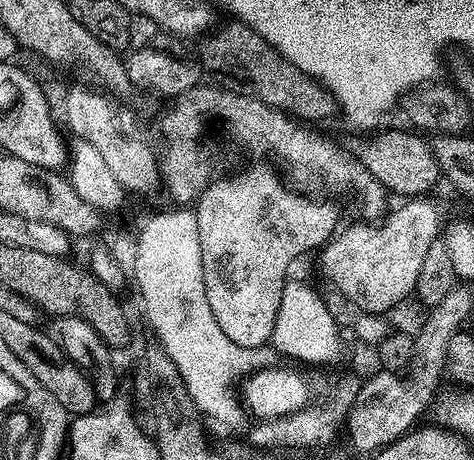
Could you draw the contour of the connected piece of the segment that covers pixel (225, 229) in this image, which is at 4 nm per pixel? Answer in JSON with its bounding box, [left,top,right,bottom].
[195,163,339,348]

